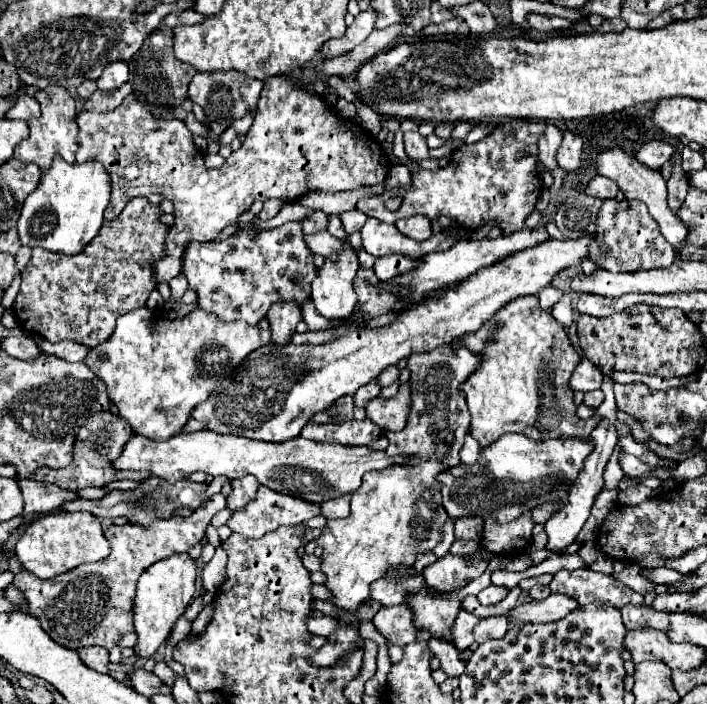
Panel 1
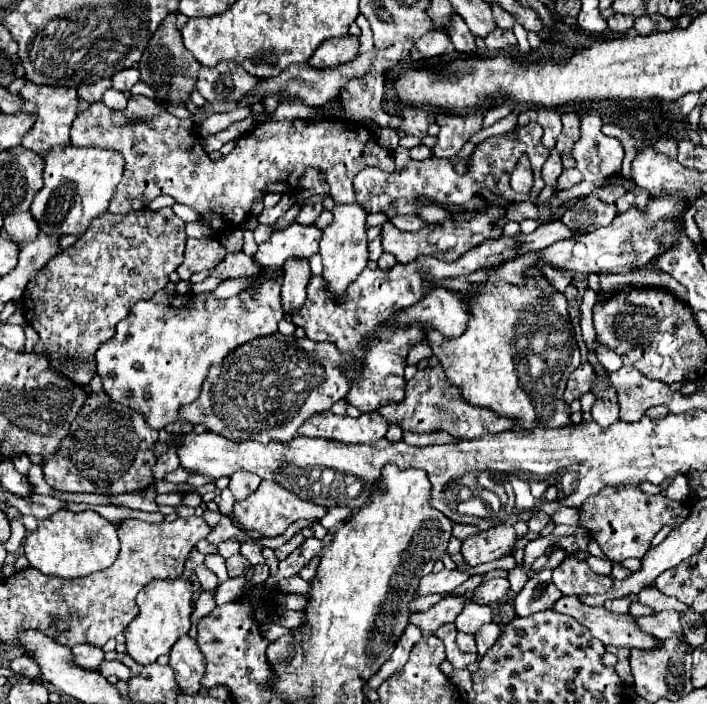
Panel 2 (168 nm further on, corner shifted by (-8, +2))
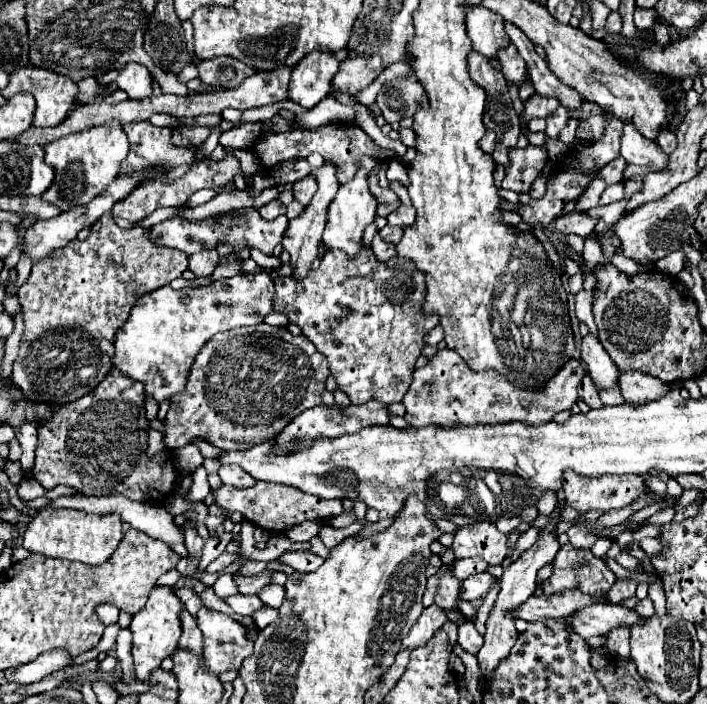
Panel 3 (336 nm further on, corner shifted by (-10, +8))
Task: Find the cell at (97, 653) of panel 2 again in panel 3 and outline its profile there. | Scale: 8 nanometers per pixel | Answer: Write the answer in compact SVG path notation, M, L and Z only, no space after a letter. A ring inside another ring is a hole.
M50 650L48 654L42 654L40 658L28 662L24 666L6 670L6 680L18 682L18 684L32 684L60 668L66 668L70 662L72 662L72 656L66 654L66 650Z

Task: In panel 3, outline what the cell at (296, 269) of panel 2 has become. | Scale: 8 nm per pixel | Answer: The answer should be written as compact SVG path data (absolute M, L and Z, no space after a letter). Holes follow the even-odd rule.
M324 162L322 168L314 170L314 178L316 178L316 182L318 182L318 190L316 190L314 198L310 200L310 206L306 206L304 212L302 212L298 218L290 220L290 226L286 228L286 238L282 238L282 248L288 250L290 256L292 256L290 262L292 262L294 268L296 268L296 270L294 270L294 276L296 276L296 278L304 278L304 276L310 272L312 260L318 258L318 244L320 244L320 240L322 240L322 230L324 230L324 226L326 226L326 210L328 210L330 202L334 200L334 194L338 192L338 186L340 186L338 180L336 180L334 162Z

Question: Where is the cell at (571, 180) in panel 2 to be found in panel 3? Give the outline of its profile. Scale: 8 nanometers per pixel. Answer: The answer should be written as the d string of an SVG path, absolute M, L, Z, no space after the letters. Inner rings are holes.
M594 180L594 182L588 186L588 190L586 190L586 192L584 192L584 194L578 198L578 202L576 202L576 210L586 212L586 210L590 210L590 208L598 206L600 196L606 187L607 185L603 180Z

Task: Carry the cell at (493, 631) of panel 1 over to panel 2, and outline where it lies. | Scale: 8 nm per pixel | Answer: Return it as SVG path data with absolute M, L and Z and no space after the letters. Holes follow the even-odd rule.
M468 602L456 618L458 630L468 632L468 634L478 634L478 630L490 622L494 622L494 608L476 604L476 602Z

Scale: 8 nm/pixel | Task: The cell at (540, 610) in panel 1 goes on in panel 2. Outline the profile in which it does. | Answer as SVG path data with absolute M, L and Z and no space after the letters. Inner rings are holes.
M562 596L554 606L554 612L568 614L576 618L582 626L590 628L590 632L604 644L612 644L616 648L626 650L648 650L662 644L662 640L656 640L654 636L644 636L640 628L636 628L636 618L630 614L618 616L608 612L606 608L594 608L584 604L578 596Z

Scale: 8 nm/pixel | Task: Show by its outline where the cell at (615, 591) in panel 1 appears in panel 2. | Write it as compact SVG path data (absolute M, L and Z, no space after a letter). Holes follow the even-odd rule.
M568 556L562 560L558 568L554 568L552 582L562 594L576 594L576 596L588 596L588 594L602 594L612 588L610 576L594 574L586 562L576 560Z

